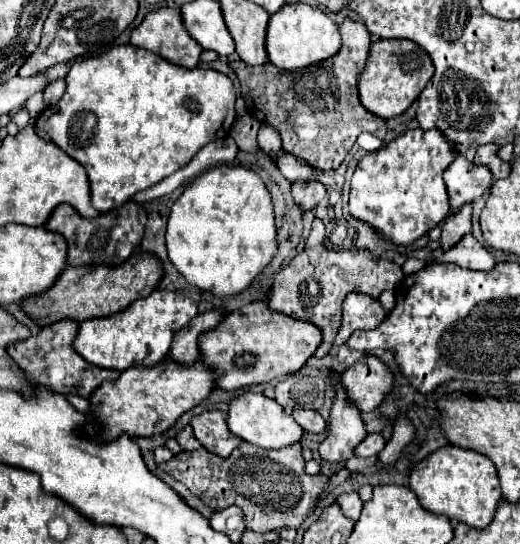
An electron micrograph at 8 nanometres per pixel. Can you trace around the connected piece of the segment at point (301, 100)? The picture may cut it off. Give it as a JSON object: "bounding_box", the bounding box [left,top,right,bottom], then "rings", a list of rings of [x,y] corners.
{"bounding_box":[244,17,386,171],"rings":[[[346,17],[340,25],[340,37],[342,37],[342,47],[334,57],[330,57],[322,63],[310,65],[306,69],[280,73],[272,65],[264,65],[264,87],[248,87],[246,97],[244,97],[248,113],[252,117],[256,117],[258,121],[272,125],[280,133],[282,149],[286,153],[292,153],[298,159],[308,161],[314,169],[320,169],[320,171],[338,169],[340,163],[344,161],[344,157],[348,155],[348,151],[352,149],[352,145],[356,143],[356,137],[362,131],[374,133],[380,139],[384,139],[384,135],[386,135],[386,121],[372,115],[370,111],[366,111],[362,107],[362,103],[358,99],[358,91],[356,91],[358,77],[364,71],[364,63],[366,63],[368,51],[370,51],[370,33],[364,27],[364,23],[352,21]]]}

